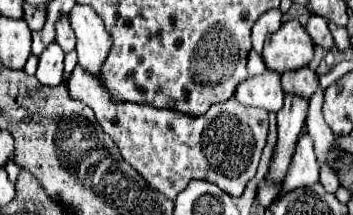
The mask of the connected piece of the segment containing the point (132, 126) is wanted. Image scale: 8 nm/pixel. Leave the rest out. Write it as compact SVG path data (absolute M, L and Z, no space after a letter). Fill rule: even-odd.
M79 65L71 73L67 89L73 99L79 99L93 109L97 123L119 147L121 157L167 199L175 199L191 179L215 183L231 197L239 197L257 171L269 127L265 109L245 107L235 99L229 99L213 105L207 113L193 117L177 109L117 101Z

